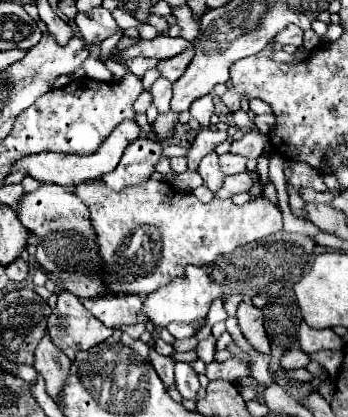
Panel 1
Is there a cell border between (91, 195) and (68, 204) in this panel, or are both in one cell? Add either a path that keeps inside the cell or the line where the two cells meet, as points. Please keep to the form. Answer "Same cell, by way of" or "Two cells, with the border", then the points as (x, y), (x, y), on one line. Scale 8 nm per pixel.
Two cells, with the border (74, 187), (74, 193), (78, 196), (78, 199), (81, 199), (89, 209), (90, 223), (94, 230), (94, 237), (96, 237), (98, 252)

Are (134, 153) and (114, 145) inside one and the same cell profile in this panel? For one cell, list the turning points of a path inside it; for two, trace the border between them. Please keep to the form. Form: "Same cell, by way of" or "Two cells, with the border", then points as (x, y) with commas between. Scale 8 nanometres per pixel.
Two cells, with the border (102, 179), (102, 177), (109, 175), (117, 168), (121, 161), (122, 153), (124, 153), (129, 142), (139, 137)

